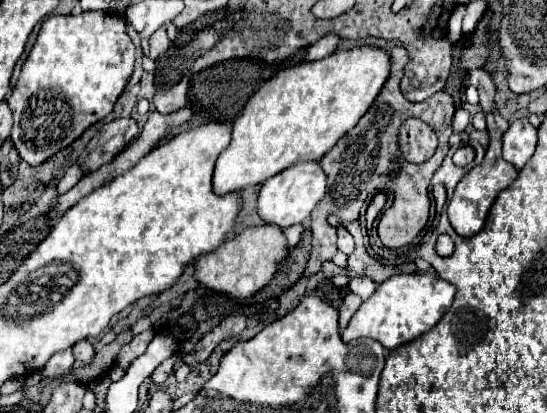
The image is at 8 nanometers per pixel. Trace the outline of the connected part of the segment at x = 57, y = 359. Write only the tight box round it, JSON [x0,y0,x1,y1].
[41,350,75,378]

